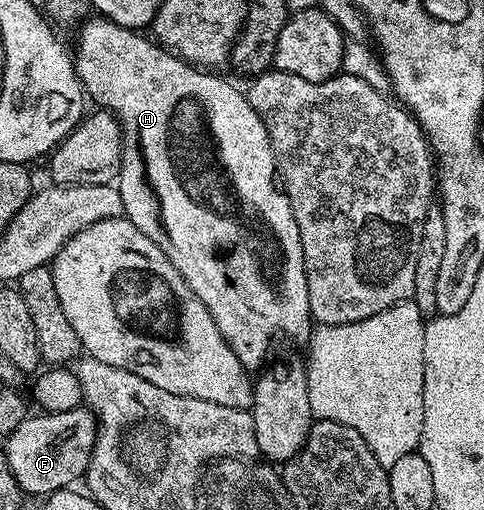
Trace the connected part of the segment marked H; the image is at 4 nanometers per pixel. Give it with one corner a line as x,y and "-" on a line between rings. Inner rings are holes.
90,17
81,24
82,32
78,35
78,51
73,52
74,70
78,72
78,80
82,82
82,90
87,96
90,95
95,99
99,108
113,111
118,117
118,123
122,127
122,164
118,170
116,186
120,197
122,198
122,209
125,218
129,219
132,225
136,225
136,229
140,229
140,233
144,233
144,237
148,237
152,242
162,250
164,257
168,257
168,261
172,261
172,265
176,265
176,273
180,273
180,277
184,277
184,281
188,281
188,289
192,289
192,293
196,293
196,297
200,297
200,301
204,301
204,305
208,309
208,313
212,313
212,321
216,321
216,329
220,329
220,333
224,337
224,341
228,341
228,345
232,349
232,353
236,353
236,357
242,365
246,367
247,372
254,373
263,366
264,360
271,354
272,344
277,335
283,335
283,340
293,341
295,344
305,344
312,334
312,316
310,313
310,302
308,301
308,281
304,273
304,249
300,249
300,229
296,229
296,217
292,217
292,209
290,202
286,196
286,192
282,190
279,180
276,178
276,168
274,165
274,154
272,153
272,145
268,133
264,129
264,121
260,121
260,117
256,113
256,109
252,109
249,98
245,94
242,95
229,83
226,79
221,79
221,74
211,73
206,69
199,69
192,63
185,63
180,56
174,54
173,51
166,50
165,47
159,45
153,38
147,37
145,34
139,33
137,30
129,27
121,27
116,25
105,17

